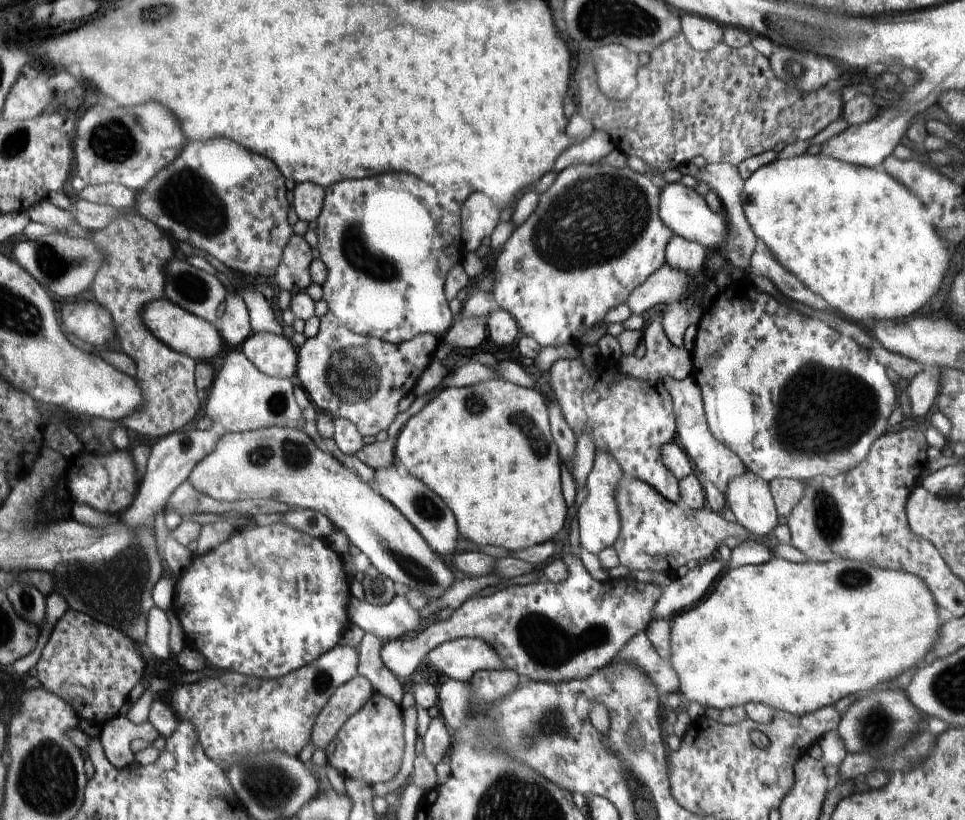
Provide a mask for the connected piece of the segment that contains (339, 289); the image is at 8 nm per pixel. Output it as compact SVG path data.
M398 172L380 174L378 178L366 178L366 180L346 180L346 182L340 182L340 184L324 189L324 208L312 226L318 237L315 251L328 267L328 280L322 288L323 299L327 302L329 311L337 315L351 331L367 337L384 339L389 343L400 344L417 337L418 334L434 334L435 337L442 338L448 332L452 319L448 308L449 300L445 297L444 278L452 266L462 262L463 240L460 234L460 206L458 203L455 200L444 200L442 196L438 196L434 186L418 184L418 180L414 180L414 176L398 174Z

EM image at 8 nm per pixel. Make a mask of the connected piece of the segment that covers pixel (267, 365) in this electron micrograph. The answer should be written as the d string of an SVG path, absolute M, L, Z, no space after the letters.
M253 332L242 343L242 352L258 370L271 377L292 379L296 374L296 350L282 335Z

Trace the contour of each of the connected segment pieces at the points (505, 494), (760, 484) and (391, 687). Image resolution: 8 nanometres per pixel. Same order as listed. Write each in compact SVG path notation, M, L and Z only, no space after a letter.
M490 379L471 387L448 387L429 400L420 412L404 419L395 434L395 454L408 471L444 502L454 506L462 537L478 547L502 546L510 552L554 540L562 530L568 506L560 488L557 447L548 428L548 408L536 388L523 389L504 379Z
M746 471L734 478L726 490L726 508L730 508L740 527L746 528L754 538L770 534L776 524L776 503L769 484L756 474Z
M366 632L362 642L358 644L358 656L360 656L360 666L358 674L367 678L374 688L374 691L390 698L401 706L404 690L398 678L384 666L380 658L380 650L384 642L376 638L374 634Z

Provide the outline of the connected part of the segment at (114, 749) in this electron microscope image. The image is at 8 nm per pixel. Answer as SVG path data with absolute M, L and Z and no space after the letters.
M118 716L102 725L99 740L102 742L105 758L118 770L135 761L130 745L135 739L153 744L161 735L146 721L135 725L126 716Z

